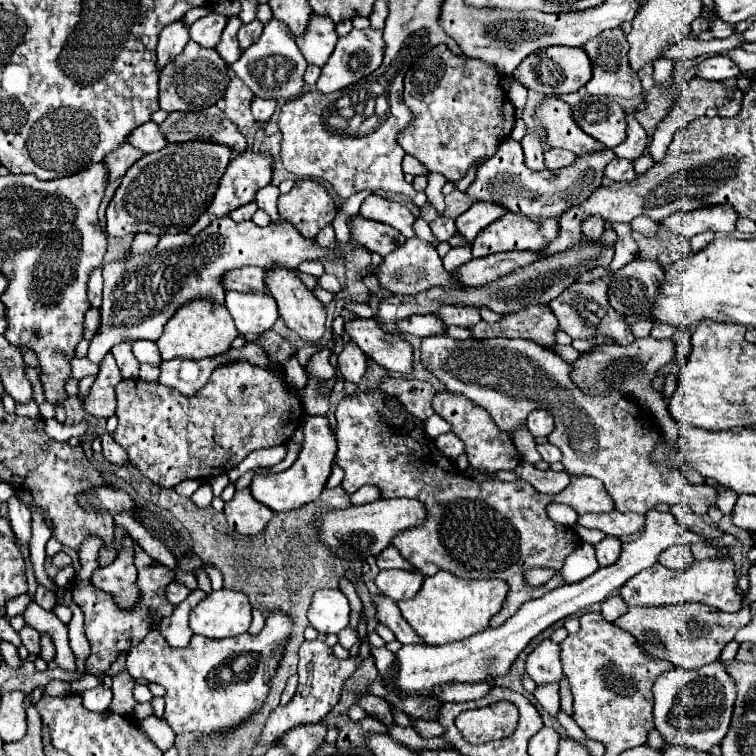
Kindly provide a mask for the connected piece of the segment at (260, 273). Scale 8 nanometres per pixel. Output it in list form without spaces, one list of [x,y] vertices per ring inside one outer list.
[[[239,267],[235,271],[227,271],[223,275],[223,287],[225,291],[261,291],[267,293],[265,289],[265,269],[259,267]]]

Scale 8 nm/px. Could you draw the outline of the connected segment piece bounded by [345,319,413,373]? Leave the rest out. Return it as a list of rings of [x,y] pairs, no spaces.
[[[355,319],[345,323],[345,329],[377,365],[395,373],[413,371],[413,347],[401,335],[387,333],[375,319]]]

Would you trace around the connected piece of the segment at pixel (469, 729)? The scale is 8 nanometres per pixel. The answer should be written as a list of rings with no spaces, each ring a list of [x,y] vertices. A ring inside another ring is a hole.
[[[493,703],[491,707],[479,709],[475,719],[477,719],[477,725],[467,725],[467,711],[463,711],[455,719],[455,727],[461,731],[465,741],[479,745],[479,743],[497,741],[513,735],[519,715],[513,703],[511,707],[507,707],[505,703]]]

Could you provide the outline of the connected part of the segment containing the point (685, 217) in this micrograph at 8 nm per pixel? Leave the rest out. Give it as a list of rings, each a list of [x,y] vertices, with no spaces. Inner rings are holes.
[[[719,205],[719,207],[703,207],[689,213],[675,213],[663,219],[661,223],[673,233],[679,233],[683,237],[693,237],[707,229],[711,229],[713,233],[733,233],[737,217],[739,215],[735,215],[733,207]]]

